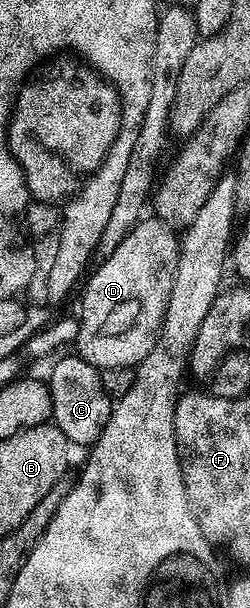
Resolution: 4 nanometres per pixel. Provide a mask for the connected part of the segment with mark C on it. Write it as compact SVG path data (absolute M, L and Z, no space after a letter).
M76 355L60 357L56 358L58 361L54 363L49 377L47 376L53 408L52 424L57 425L59 431L63 431L70 446L92 447L113 416L114 402L107 395L107 391L103 391L100 369Z

